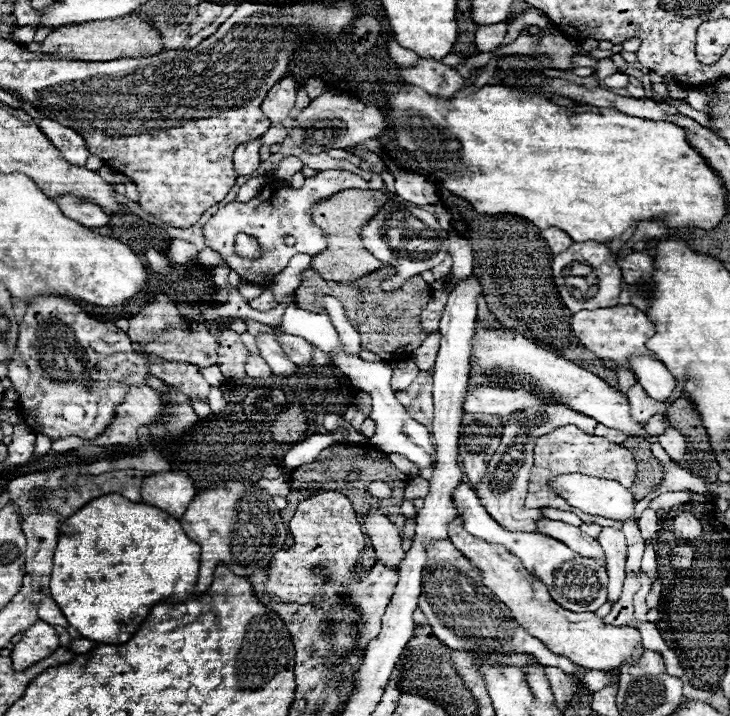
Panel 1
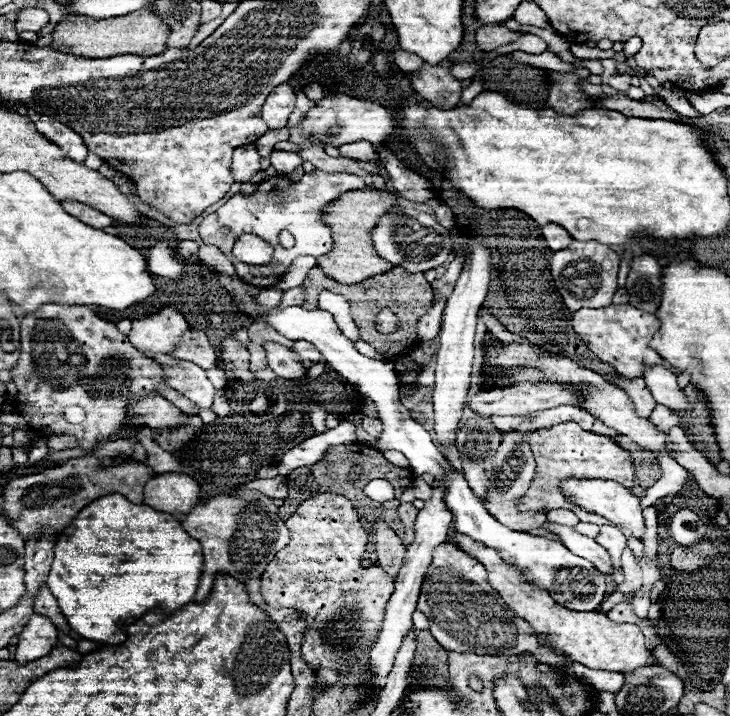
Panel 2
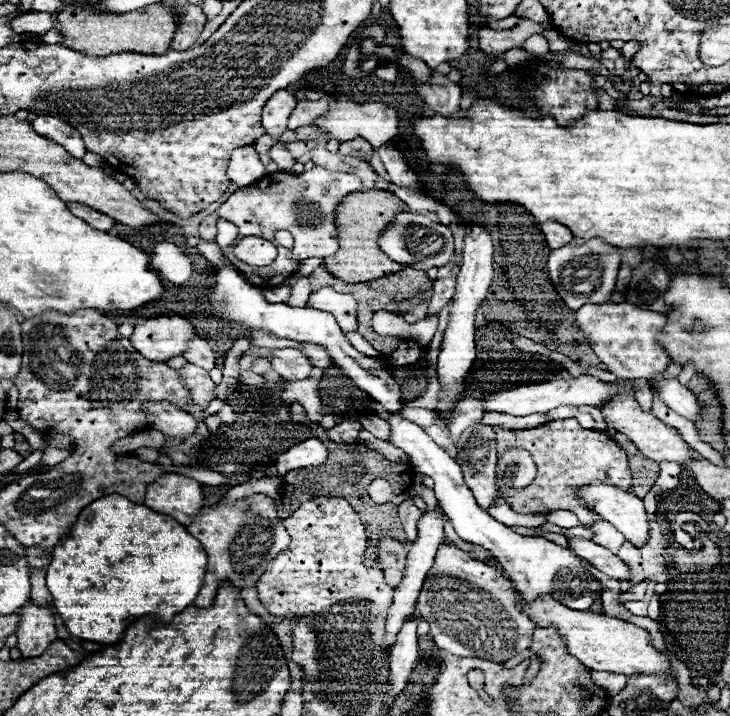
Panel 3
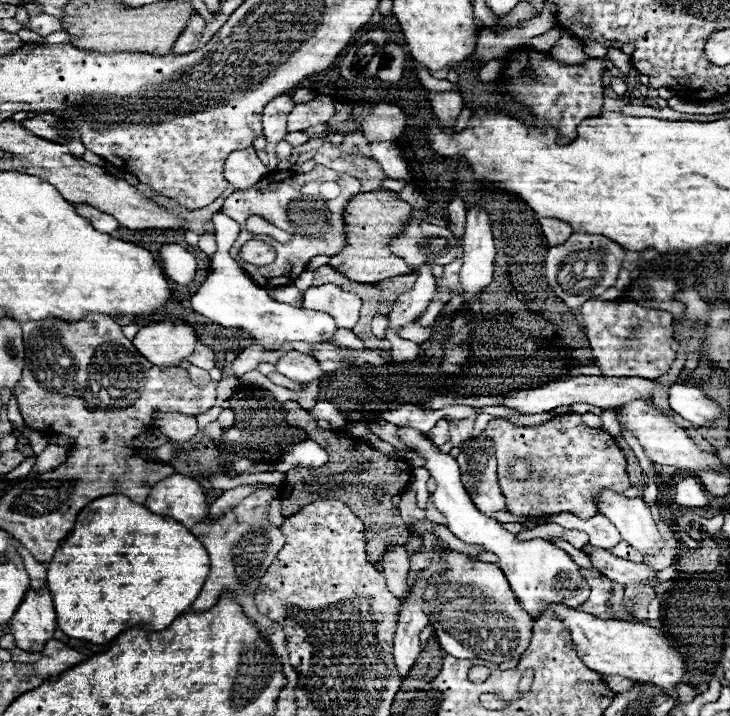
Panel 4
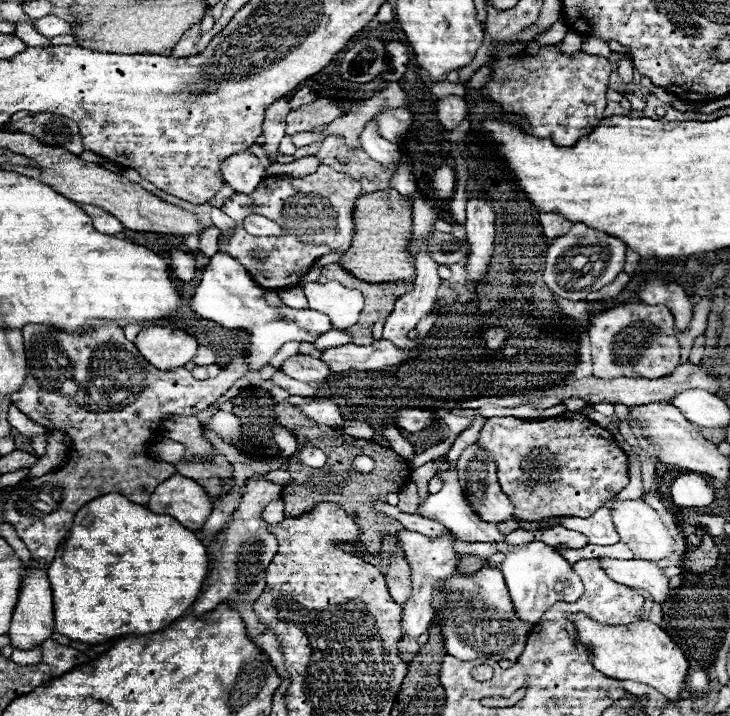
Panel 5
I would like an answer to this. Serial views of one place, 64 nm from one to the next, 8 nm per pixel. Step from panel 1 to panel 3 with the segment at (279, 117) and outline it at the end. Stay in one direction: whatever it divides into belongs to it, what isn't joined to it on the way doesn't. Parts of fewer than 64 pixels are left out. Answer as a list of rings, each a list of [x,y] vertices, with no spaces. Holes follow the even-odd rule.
[[[282,88],[280,92],[276,92],[264,104],[264,110],[262,110],[262,124],[266,128],[266,134],[278,138],[286,130],[286,122],[294,106],[296,106],[296,96],[288,88]]]

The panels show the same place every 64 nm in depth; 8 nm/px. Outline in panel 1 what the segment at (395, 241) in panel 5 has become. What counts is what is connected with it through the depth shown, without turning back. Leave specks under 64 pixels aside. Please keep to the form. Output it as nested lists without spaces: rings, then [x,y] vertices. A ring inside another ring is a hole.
[[[348,188],[348,192],[338,192],[336,196],[330,196],[328,200],[314,204],[310,216],[312,216],[314,224],[322,228],[328,242],[326,242],[326,250],[322,250],[320,256],[312,258],[312,270],[320,272],[320,276],[324,276],[324,280],[350,282],[350,280],[358,280],[360,276],[364,276],[368,272],[382,268],[384,264],[380,260],[376,260],[368,250],[362,248],[362,238],[358,236],[358,232],[360,232],[360,226],[364,222],[368,222],[386,200],[388,200],[388,194],[384,194],[382,190],[360,192],[356,188]]]

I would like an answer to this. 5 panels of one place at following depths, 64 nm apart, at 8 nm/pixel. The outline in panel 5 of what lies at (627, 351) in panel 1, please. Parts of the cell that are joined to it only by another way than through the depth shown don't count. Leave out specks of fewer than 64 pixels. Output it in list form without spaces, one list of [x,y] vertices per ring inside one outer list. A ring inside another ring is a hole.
[[[588,302],[590,348],[594,376],[600,378],[662,378],[670,376],[680,364],[680,346],[676,340],[674,318],[664,306],[620,304],[602,308],[600,302]]]

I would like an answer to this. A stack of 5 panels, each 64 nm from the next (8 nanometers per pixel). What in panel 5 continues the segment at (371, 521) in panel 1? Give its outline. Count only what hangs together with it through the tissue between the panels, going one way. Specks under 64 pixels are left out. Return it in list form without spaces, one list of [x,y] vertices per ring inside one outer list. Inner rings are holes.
[[[392,554],[390,564],[386,570],[386,584],[390,588],[390,596],[398,602],[404,604],[412,592],[412,582],[410,582],[410,566],[406,562],[404,554]]]

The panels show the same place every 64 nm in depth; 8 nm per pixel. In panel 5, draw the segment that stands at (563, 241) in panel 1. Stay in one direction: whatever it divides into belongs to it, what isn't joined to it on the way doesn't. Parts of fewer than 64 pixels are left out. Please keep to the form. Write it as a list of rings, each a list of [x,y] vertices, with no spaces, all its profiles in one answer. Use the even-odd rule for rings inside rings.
[[[539,214],[539,222],[542,227],[544,236],[552,242],[556,236],[564,236],[564,232],[568,232],[568,228],[572,228],[572,222],[562,218],[560,214]]]

